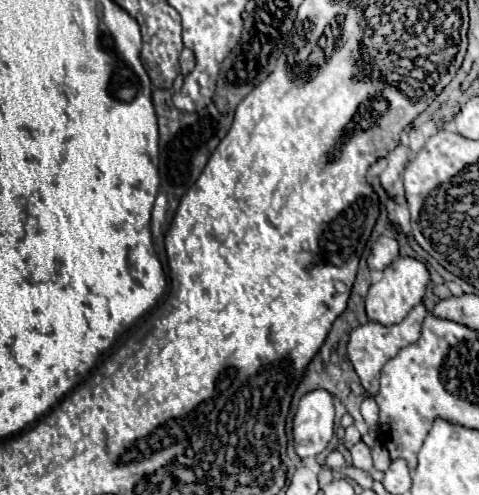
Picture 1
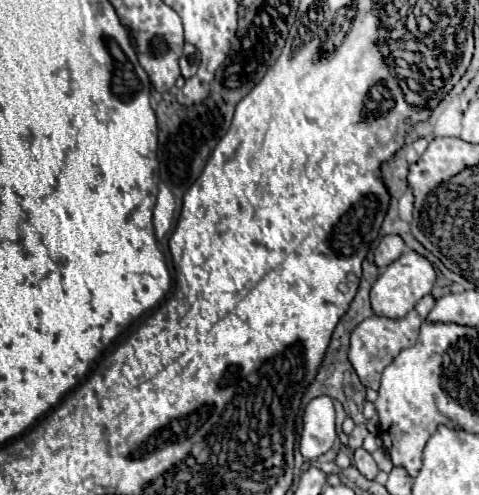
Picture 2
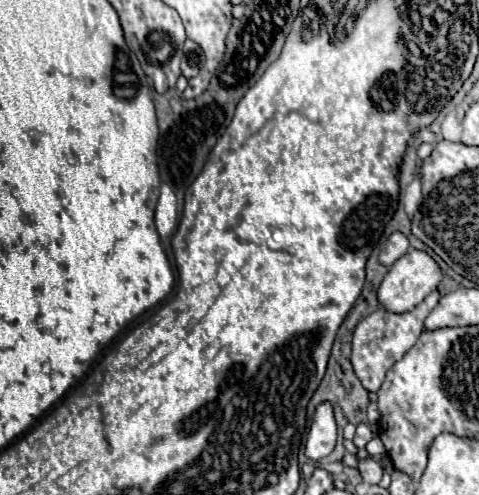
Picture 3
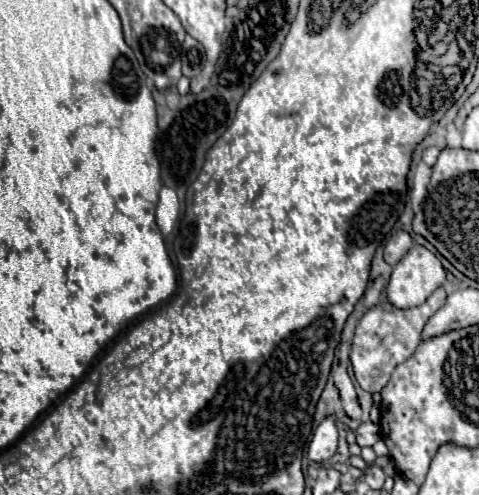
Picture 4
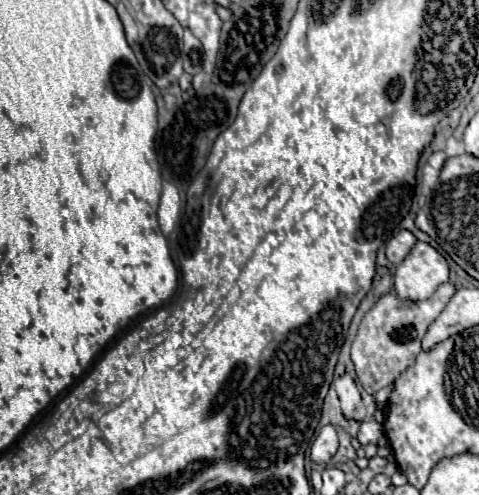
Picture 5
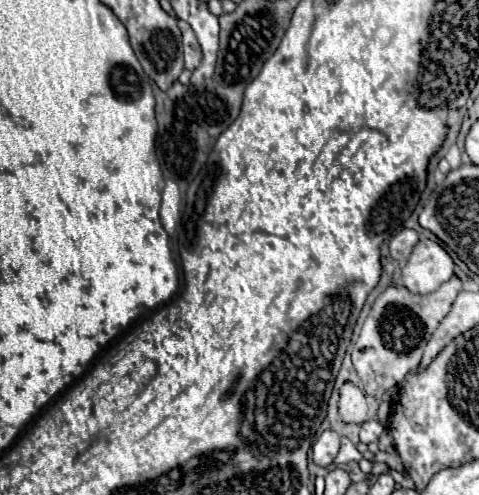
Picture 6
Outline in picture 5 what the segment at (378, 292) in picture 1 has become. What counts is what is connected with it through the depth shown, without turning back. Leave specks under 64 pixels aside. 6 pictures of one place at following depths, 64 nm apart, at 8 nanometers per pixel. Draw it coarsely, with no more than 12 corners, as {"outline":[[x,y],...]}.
{"outline":[[418,242],[396,268],[400,298],[426,300],[448,282],[446,258]]}

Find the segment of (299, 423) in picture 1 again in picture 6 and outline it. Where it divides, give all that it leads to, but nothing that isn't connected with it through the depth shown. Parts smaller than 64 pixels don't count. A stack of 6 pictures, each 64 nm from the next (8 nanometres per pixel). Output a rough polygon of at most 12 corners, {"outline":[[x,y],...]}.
{"outline":[[326,430],[312,446],[314,464],[328,468],[340,436]]}

